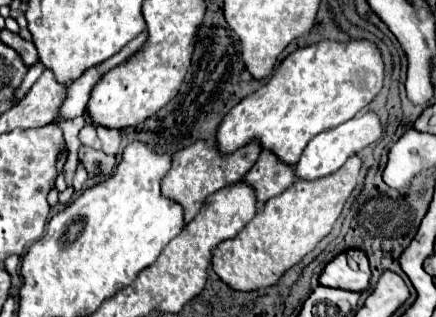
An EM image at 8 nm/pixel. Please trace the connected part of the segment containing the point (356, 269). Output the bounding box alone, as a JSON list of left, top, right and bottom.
[320,250,372,292]

